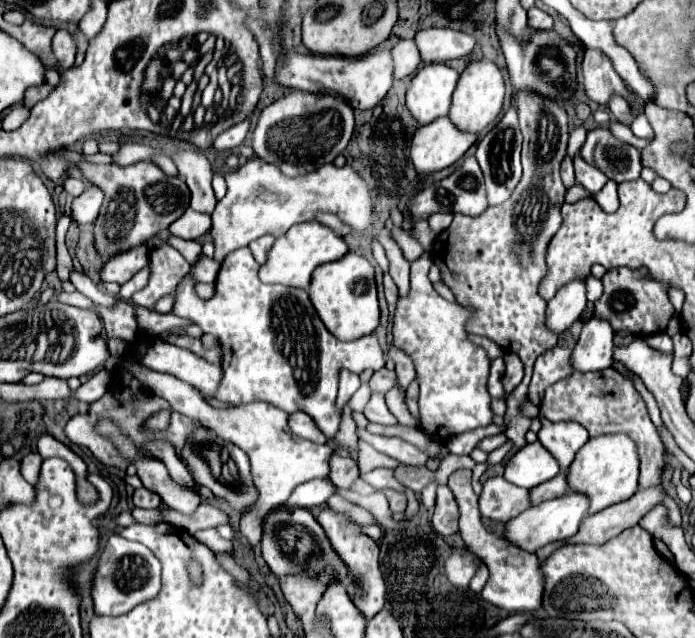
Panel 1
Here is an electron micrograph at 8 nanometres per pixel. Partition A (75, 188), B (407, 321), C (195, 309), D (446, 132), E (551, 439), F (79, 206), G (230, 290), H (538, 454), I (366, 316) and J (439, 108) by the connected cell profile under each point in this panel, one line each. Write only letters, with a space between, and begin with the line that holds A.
A
B
C G
D
E
F
H
I
J

